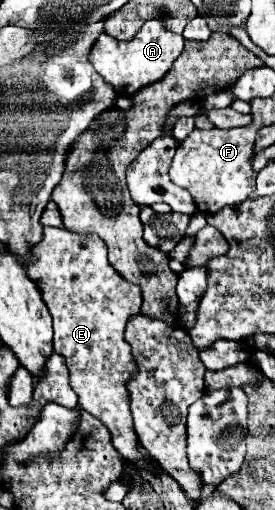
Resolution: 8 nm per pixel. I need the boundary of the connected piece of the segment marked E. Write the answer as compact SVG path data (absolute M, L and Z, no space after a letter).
M43 228L43 240L31 246L27 254L27 276L39 286L43 300L53 316L53 348L67 362L71 374L71 388L79 396L79 408L97 416L111 434L113 446L123 458L135 466L143 466L145 460L137 450L137 434L133 430L129 412L129 394L125 390L127 380L137 372L131 356L131 348L123 338L129 316L141 312L141 288L119 276L107 262L107 246L97 236L79 236L65 228Z

